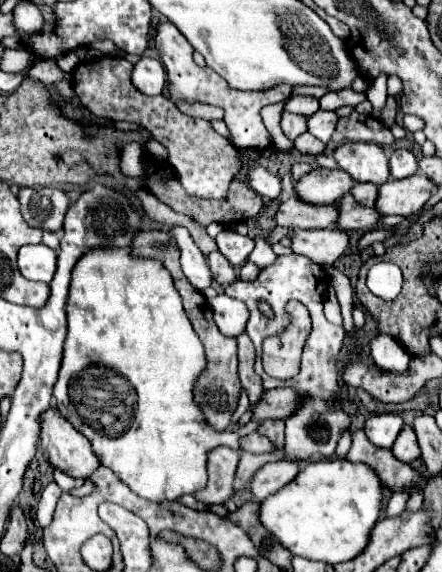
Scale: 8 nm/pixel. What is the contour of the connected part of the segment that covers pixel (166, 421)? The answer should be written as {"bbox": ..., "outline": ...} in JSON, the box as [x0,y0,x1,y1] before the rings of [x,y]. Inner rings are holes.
{"bbox":[53,248,259,502],"outline":[[[129,248],[127,250],[91,250],[87,252],[73,268],[73,274],[71,274],[71,286],[69,286],[69,300],[67,300],[67,322],[69,322],[69,332],[67,332],[67,340],[65,340],[65,346],[63,346],[63,362],[61,362],[61,370],[59,370],[59,380],[55,384],[55,390],[53,390],[53,396],[57,400],[57,408],[59,412],[65,416],[65,418],[71,418],[73,416],[73,426],[75,430],[79,430],[81,434],[85,434],[89,440],[91,440],[91,446],[93,450],[101,456],[101,462],[103,466],[111,468],[117,478],[121,478],[133,492],[137,492],[141,498],[147,498],[147,500],[153,500],[153,502],[161,502],[161,500],[175,500],[179,498],[181,494],[193,494],[201,488],[205,488],[205,482],[207,482],[207,468],[205,468],[205,462],[207,462],[207,452],[215,446],[229,446],[242,452],[241,446],[239,446],[239,438],[254,432],[259,426],[259,422],[250,421],[246,426],[241,426],[238,428],[238,431],[225,430],[225,432],[217,432],[213,428],[209,428],[205,424],[205,420],[201,418],[201,410],[197,410],[197,406],[193,406],[193,382],[197,378],[197,374],[201,374],[201,370],[205,370],[205,354],[203,354],[203,346],[201,346],[201,340],[197,338],[197,334],[193,332],[191,328],[191,322],[189,318],[185,316],[185,310],[183,310],[183,304],[181,304],[181,298],[173,286],[173,280],[171,280],[171,274],[165,270],[165,266],[157,260],[135,260],[131,258],[129,254]],[[107,370],[117,370],[117,376],[122,374],[121,378],[125,377],[129,379],[129,382],[133,385],[133,388],[137,390],[137,403],[134,413],[134,419],[129,430],[124,432],[122,435],[117,438],[109,437],[105,434],[99,433],[97,430],[94,430],[92,426],[81,422],[81,418],[77,418],[77,414],[73,412],[73,404],[69,402],[69,378],[73,378],[73,374],[81,372],[77,378],[73,378],[73,382],[79,382],[83,378],[85,382],[85,376],[87,372],[107,372]]]}

